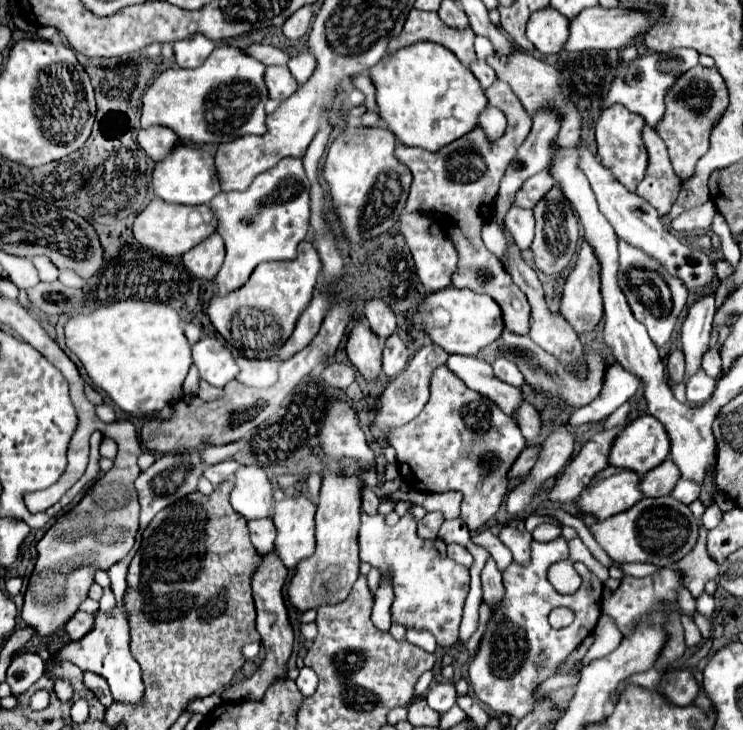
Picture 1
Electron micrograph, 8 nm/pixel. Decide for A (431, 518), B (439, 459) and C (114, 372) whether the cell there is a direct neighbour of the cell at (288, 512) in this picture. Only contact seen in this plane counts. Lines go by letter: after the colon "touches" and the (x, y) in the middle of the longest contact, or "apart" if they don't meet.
A: apart
B: apart
C: apart

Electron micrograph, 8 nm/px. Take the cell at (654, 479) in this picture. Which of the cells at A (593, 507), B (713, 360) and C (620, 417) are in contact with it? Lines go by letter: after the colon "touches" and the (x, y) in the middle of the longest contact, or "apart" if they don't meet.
A: touches (638, 486)
B: apart
C: apart

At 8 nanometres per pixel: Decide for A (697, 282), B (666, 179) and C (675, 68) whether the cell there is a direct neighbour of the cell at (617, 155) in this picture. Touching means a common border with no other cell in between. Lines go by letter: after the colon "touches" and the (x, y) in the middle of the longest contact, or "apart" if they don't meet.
A: touches (613, 175)
B: touches (647, 157)
C: touches (625, 109)

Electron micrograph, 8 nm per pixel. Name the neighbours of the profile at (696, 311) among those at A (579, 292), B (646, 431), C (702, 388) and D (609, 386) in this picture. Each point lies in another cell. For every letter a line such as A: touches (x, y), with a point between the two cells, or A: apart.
A: apart
B: apart
C: touches (693, 374)
D: apart

